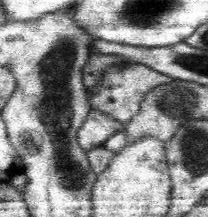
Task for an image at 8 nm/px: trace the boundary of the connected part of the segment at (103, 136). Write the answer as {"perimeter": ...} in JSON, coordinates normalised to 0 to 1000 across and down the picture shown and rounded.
{"perimeter":[[[438,498],[370,645],[385,682],[418,696],[442,677],[495,673],[563,608],[611,608],[611,571],[567,567],[538,539]]]}

